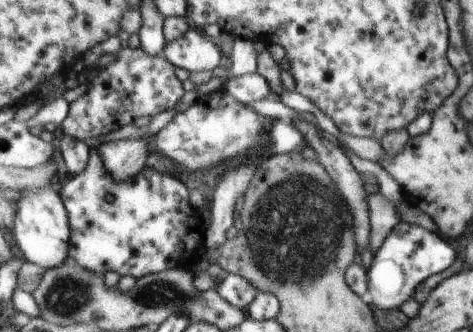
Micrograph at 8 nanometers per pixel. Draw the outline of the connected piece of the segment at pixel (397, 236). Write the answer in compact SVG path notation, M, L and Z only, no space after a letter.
M401 221L395 226L375 254L372 265L368 268L370 287L367 300L373 308L383 310L394 309L413 298L422 280L445 270L456 258L453 247L443 236L407 221Z

